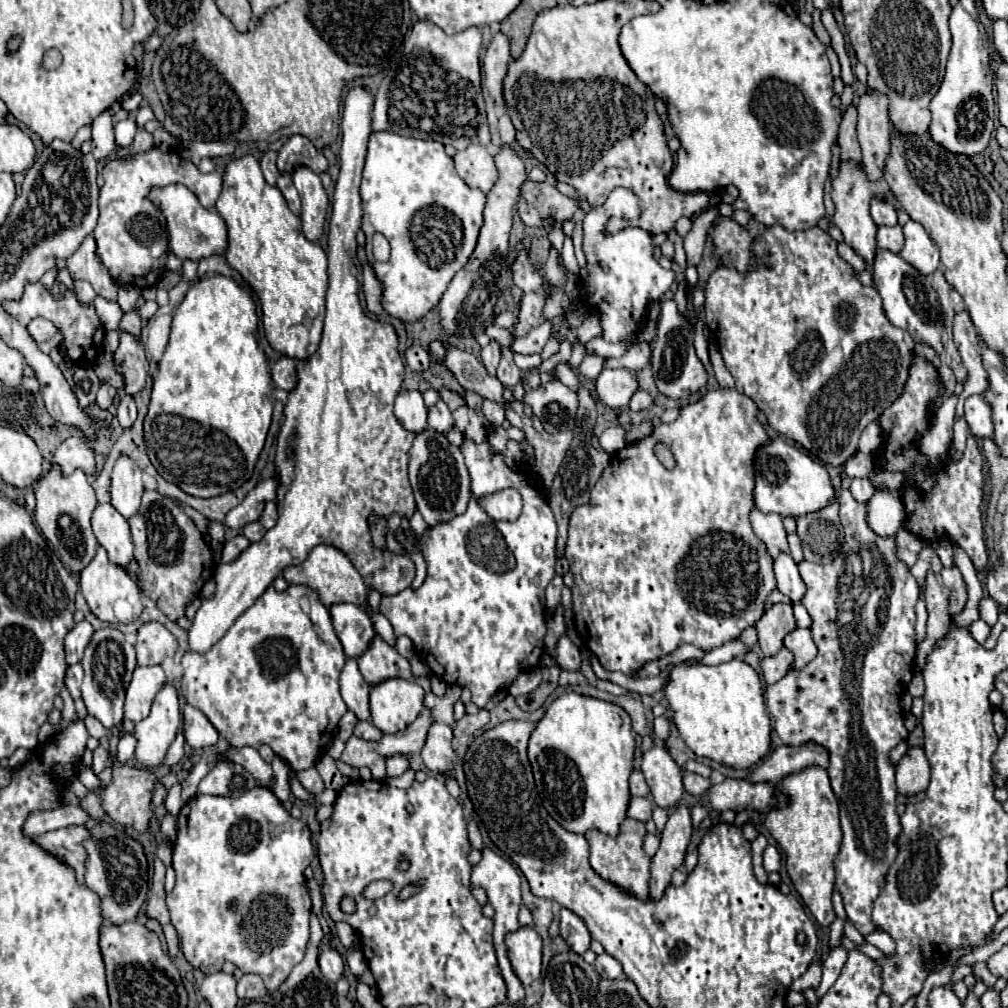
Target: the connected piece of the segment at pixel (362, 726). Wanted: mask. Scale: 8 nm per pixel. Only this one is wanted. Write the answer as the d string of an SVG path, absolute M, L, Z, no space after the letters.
M360 721L354 729L354 735L362 737L362 739L368 739L368 741L378 741L382 737L382 731L376 729L370 721Z

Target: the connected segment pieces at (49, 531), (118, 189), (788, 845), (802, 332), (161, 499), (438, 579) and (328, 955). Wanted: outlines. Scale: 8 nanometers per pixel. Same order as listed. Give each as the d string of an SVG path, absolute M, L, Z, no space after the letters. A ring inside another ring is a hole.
M52 465L46 475L42 475L38 487L36 487L36 509L34 519L42 531L42 535L48 539L48 543L54 547L54 551L60 555L62 563L72 571L80 573L96 555L98 541L92 533L90 517L96 509L98 501L94 495L94 489L86 477L84 471L76 469L72 475L64 475L60 467Z
M152 147L144 153L132 155L132 159L128 159L128 161L114 159L114 161L106 163L102 169L102 177L104 177L104 187L100 189L100 199L98 199L100 217L98 217L98 225L94 229L98 255L100 255L102 263L108 267L110 275L116 279L116 283L132 285L136 289L150 287L158 281L158 277L166 271L166 257L170 253L168 227L166 227L164 213L160 211L160 207L156 207L156 203L152 203L152 199L148 199L152 187L166 187L172 183L184 183L200 199L200 203L204 207L214 209L214 203L222 191L222 185L224 185L224 179L220 179L220 169L214 169L212 173L202 173L190 159L176 153L176 149L164 151L158 147Z
M808 767L800 773L788 775L776 783L776 787L790 795L790 805L770 811L764 825L780 845L782 853L786 853L786 871L804 905L822 927L828 927L836 919L832 909L834 861L842 839L838 799L834 797L828 773L822 767Z
M780 225L766 227L764 235L760 235L760 239L756 239L756 243L752 243L752 255L756 255L756 259L760 259L760 263L756 263L756 267L752 267L752 271L748 271L748 275L740 275L740 271L736 271L736 267L724 267L724 265L720 265L710 275L708 285L706 285L706 301L704 301L706 323L710 327L710 333L714 335L716 343L718 343L726 369L732 373L732 377L736 381L736 391L740 391L742 395L748 395L760 407L760 411L768 419L768 425L776 433L784 435L786 439L800 443L810 455L814 455L822 463L828 463L832 467L842 467L844 461L858 451L860 435L868 427L868 423L878 419L878 415L886 407L890 407L902 393L904 383L908 379L908 367L912 361L914 341L908 335L908 331L894 327L886 319L878 291L874 287L864 287L854 277L854 269L838 257L836 241L832 241L832 237L826 231L822 231L820 227L812 227L808 231L794 231L794 233L784 231Z
M146 491L142 495L140 511L128 523L136 547L134 557L140 569L136 585L170 621L178 621L186 615L190 601L198 597L204 579L212 577L214 573L214 553L210 545L204 541L204 535L194 527L190 517L178 507L178 503L166 495L160 495L158 491Z
M464 441L460 449L472 479L468 509L448 523L426 529L422 543L418 543L428 565L426 581L420 589L404 589L398 595L382 597L380 613L388 615L396 637L408 635L414 641L416 651L438 677L450 685L468 687L472 691L472 701L484 707L494 693L506 691L524 669L536 669L544 653L544 589L556 575L556 519L530 475L506 467L502 455L492 455L488 451L486 441L480 445ZM508 487L520 491L524 509L514 523L494 521L480 509L478 499Z
M324 947L320 951L318 963L320 963L324 979L330 981L330 983L336 983L342 977L342 973L344 973L344 959L334 947Z

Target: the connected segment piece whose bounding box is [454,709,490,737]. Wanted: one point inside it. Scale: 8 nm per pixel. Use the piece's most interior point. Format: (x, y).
(468, 724)

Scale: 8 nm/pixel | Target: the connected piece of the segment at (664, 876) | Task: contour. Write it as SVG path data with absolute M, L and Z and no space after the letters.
M678 805L672 809L670 819L660 835L660 847L652 857L652 877L650 877L650 897L660 899L664 889L670 885L670 877L676 869L682 867L686 857L686 847L692 835L690 809Z

